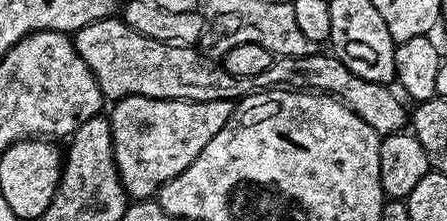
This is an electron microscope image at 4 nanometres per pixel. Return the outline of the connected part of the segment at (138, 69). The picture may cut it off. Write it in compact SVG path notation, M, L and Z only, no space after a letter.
M121 18L98 20L89 26L79 28L73 33L75 50L85 60L85 66L97 80L97 86L108 101L123 100L126 96L144 96L158 100L188 100L189 102L238 102L244 96L251 96L254 92L265 92L268 88L289 88L292 90L306 90L308 92L322 92L330 94L340 100L353 114L357 114L379 137L391 136L395 132L404 131L409 124L409 108L398 95L394 96L386 84L369 82L365 78L357 78L353 70L349 70L333 54L323 50L313 50L307 56L280 56L272 59L269 70L261 70L261 74L253 74L253 78L237 78L229 74L221 66L211 60L206 60L195 46L170 44L161 42L157 38L145 38L145 34L137 34Z

